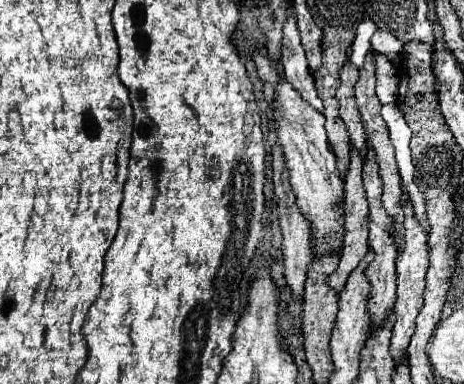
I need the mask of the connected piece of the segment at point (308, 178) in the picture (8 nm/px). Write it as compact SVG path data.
M254 54L254 62L258 66L258 76L262 82L270 82L274 86L274 120L278 124L278 142L284 148L286 166L290 170L290 182L298 198L298 206L302 214L312 222L314 232L314 252L332 252L342 248L344 238L344 210L342 196L344 184L336 170L336 156L328 144L324 130L324 116L316 112L310 104L306 104L300 94L288 84L282 76L278 76L276 68L270 66L266 54Z

